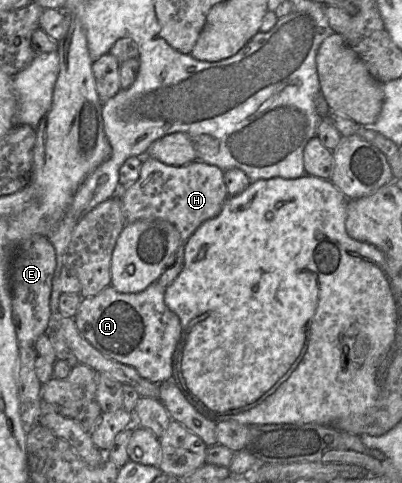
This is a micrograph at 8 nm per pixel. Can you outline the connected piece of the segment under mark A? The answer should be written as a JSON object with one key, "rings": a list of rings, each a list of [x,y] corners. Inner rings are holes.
{"rings":[[[156,281],[139,293],[120,293],[111,285],[99,294],[82,298],[74,322],[83,338],[106,358],[134,368],[151,383],[161,384],[172,378],[172,358],[181,338],[179,317],[164,302],[165,289]]]}

